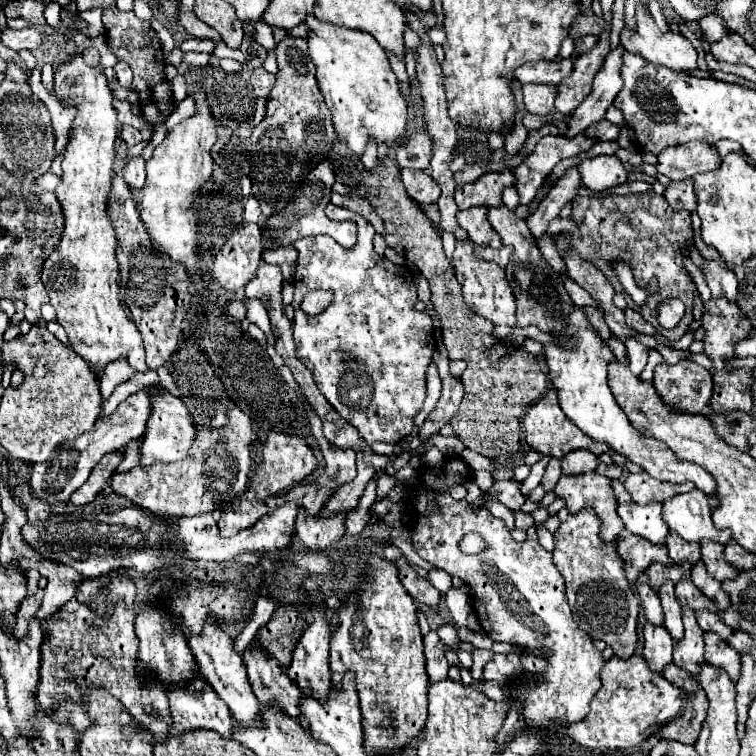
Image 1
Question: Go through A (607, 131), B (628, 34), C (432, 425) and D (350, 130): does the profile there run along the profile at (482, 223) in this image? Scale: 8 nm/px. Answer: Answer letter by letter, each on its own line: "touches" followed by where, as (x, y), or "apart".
A: apart
B: apart
C: apart
D: apart

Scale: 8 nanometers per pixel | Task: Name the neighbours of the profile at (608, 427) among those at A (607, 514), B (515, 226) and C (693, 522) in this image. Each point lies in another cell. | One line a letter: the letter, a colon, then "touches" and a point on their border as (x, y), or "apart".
A: apart
B: touches (568, 320)
C: touches (701, 490)

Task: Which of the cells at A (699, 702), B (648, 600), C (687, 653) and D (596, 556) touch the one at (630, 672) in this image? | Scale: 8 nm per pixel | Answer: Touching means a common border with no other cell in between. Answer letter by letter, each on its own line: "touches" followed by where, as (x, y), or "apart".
A: touches (683, 702)
B: apart
C: apart
D: touches (622, 657)

